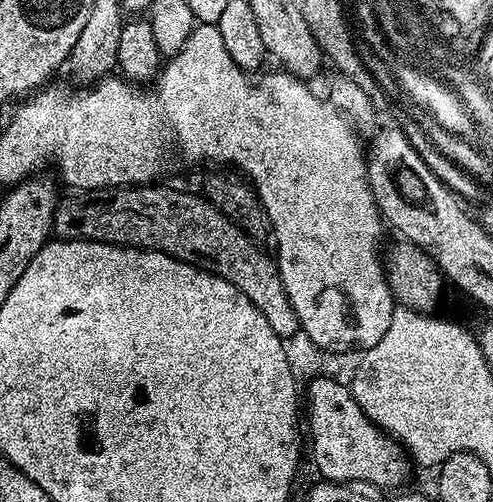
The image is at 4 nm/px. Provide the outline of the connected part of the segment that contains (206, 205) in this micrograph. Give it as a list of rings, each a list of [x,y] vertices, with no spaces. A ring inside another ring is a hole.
[[[163,183],[150,185],[128,185],[114,189],[89,189],[75,191],[72,197],[64,196],[60,200],[55,212],[56,238],[65,241],[104,241],[110,245],[126,245],[137,249],[157,249],[161,253],[167,253],[178,261],[184,261],[190,265],[196,265],[198,269],[209,271],[237,287],[265,315],[269,327],[277,331],[277,335],[284,339],[290,339],[294,333],[300,332],[297,311],[289,303],[285,295],[285,283],[281,283],[281,275],[276,258],[263,250],[264,246],[249,236],[237,223],[233,223],[224,215],[212,201],[206,196],[195,193],[186,193],[183,189],[166,189]]]

